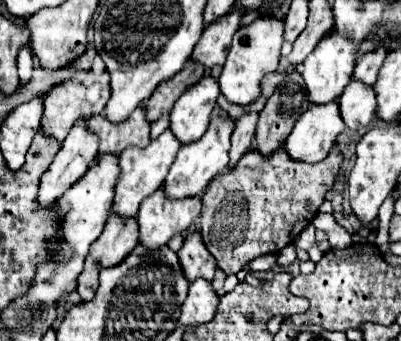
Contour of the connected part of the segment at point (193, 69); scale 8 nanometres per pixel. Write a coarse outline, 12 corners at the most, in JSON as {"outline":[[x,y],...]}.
{"outline":[[189,60],[163,82],[145,104],[149,124],[171,112],[177,98],[203,78],[203,66]]}

